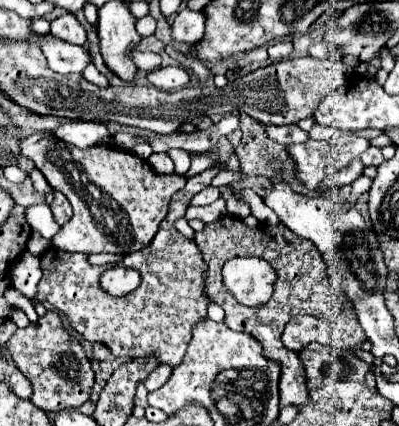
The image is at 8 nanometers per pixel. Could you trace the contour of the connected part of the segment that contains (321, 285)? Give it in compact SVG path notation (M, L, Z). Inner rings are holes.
M223 216L211 224L205 224L201 232L195 232L195 244L203 252L203 260L207 264L205 274L205 294L215 300L225 310L225 324L231 330L249 332L253 334L265 348L265 356L277 360L283 366L283 374L279 380L279 392L281 392L281 408L297 406L303 408L307 404L309 392L305 386L305 372L303 364L299 362L297 354L287 352L281 344L281 334L285 324L297 316L297 314L313 314L323 318L335 318L341 312L341 306L345 302L345 294L339 288L333 288L327 278L327 264L323 262L323 256L319 250L313 250L315 244L307 242L305 238L299 238L297 234L291 234L287 226L267 226L259 224L257 228L247 228L243 220L235 216ZM237 257L259 257L265 258L275 270L277 270L277 281L275 282L274 295L269 304L247 308L233 298L223 298L223 282L221 270L223 262L229 258Z

